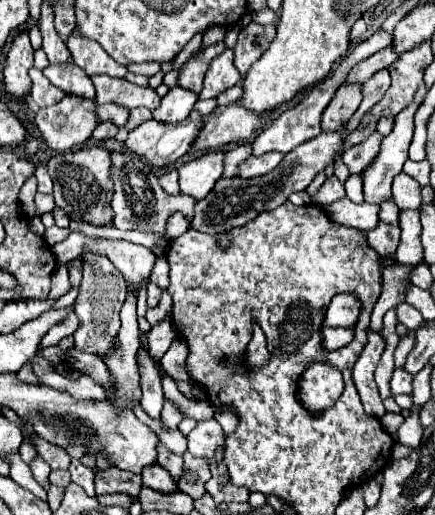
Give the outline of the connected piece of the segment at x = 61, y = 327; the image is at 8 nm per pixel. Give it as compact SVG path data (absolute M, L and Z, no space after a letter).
M69 311L67 317L65 317L63 321L55 323L55 325L43 335L43 339L41 339L41 343L39 343L39 349L45 349L45 347L51 347L51 345L57 345L63 337L73 335L75 329L77 329L77 325L79 325L79 319L75 317L73 311Z

